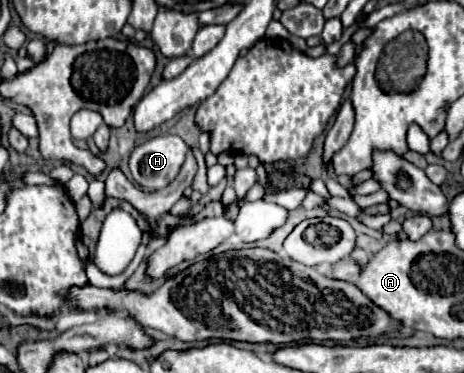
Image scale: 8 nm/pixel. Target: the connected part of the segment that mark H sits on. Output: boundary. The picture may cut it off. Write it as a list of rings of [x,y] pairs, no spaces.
[[[159,135],[137,145],[129,157],[129,169],[135,183],[147,189],[159,189],[171,183],[183,161],[187,145],[177,135]]]

